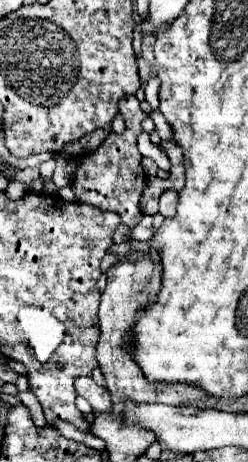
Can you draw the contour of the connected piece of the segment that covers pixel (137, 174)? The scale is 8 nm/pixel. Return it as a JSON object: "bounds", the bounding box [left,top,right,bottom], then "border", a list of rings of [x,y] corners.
{"bounds":[72,95,146,227],"border":[[[134,95],[122,97],[119,101],[119,113],[126,119],[126,131],[110,133],[96,151],[80,155],[74,171],[72,191],[80,203],[88,203],[100,211],[114,211],[122,217],[122,223],[134,227],[142,219],[140,197],[146,185],[146,175],[140,167],[140,151],[138,151],[138,135],[142,133],[140,123],[144,121],[144,113],[140,109],[140,101]]]}

